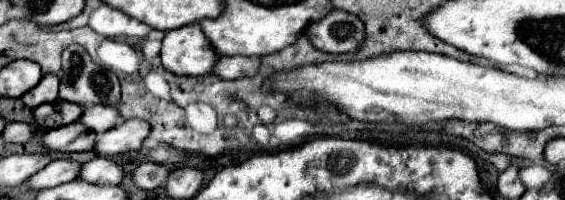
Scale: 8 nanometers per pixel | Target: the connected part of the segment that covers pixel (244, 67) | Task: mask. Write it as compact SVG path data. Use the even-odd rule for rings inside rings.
M221 57L217 61L217 67L213 69L215 75L223 79L241 79L241 77L253 77L257 75L261 67L261 59L253 57Z

